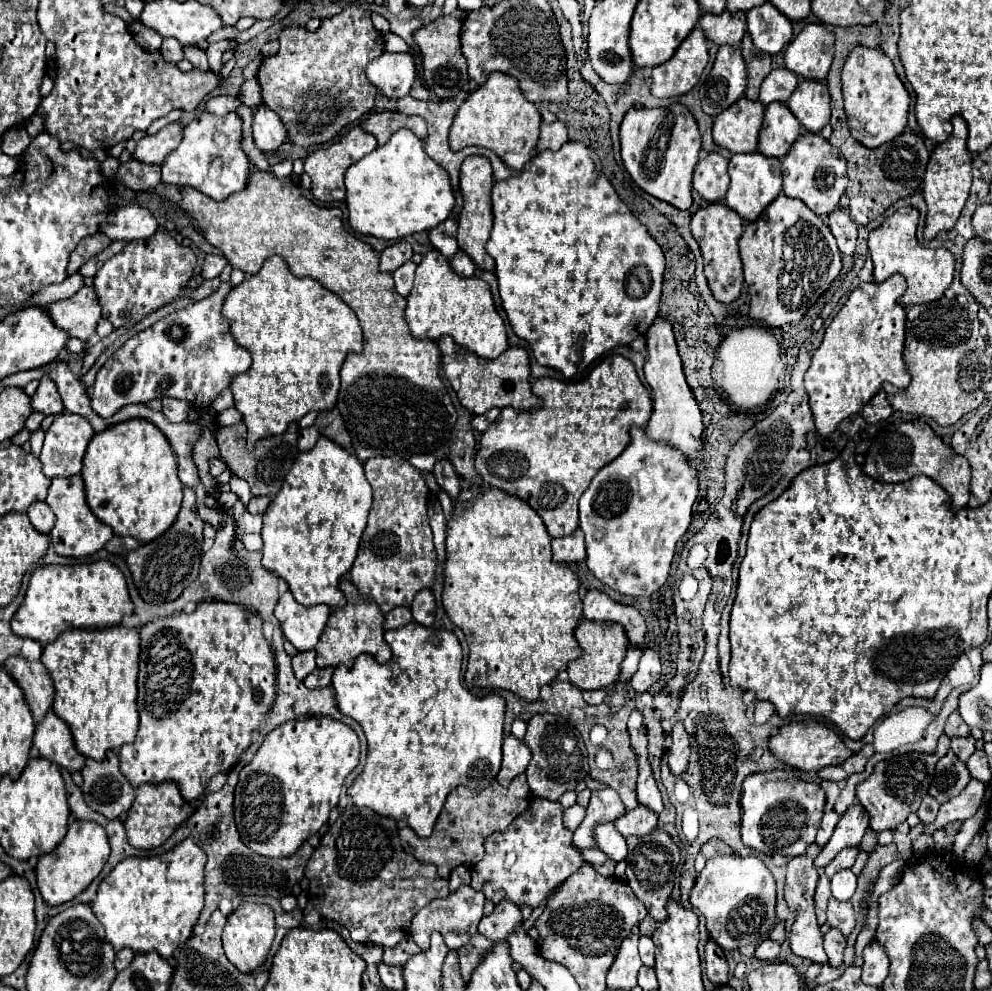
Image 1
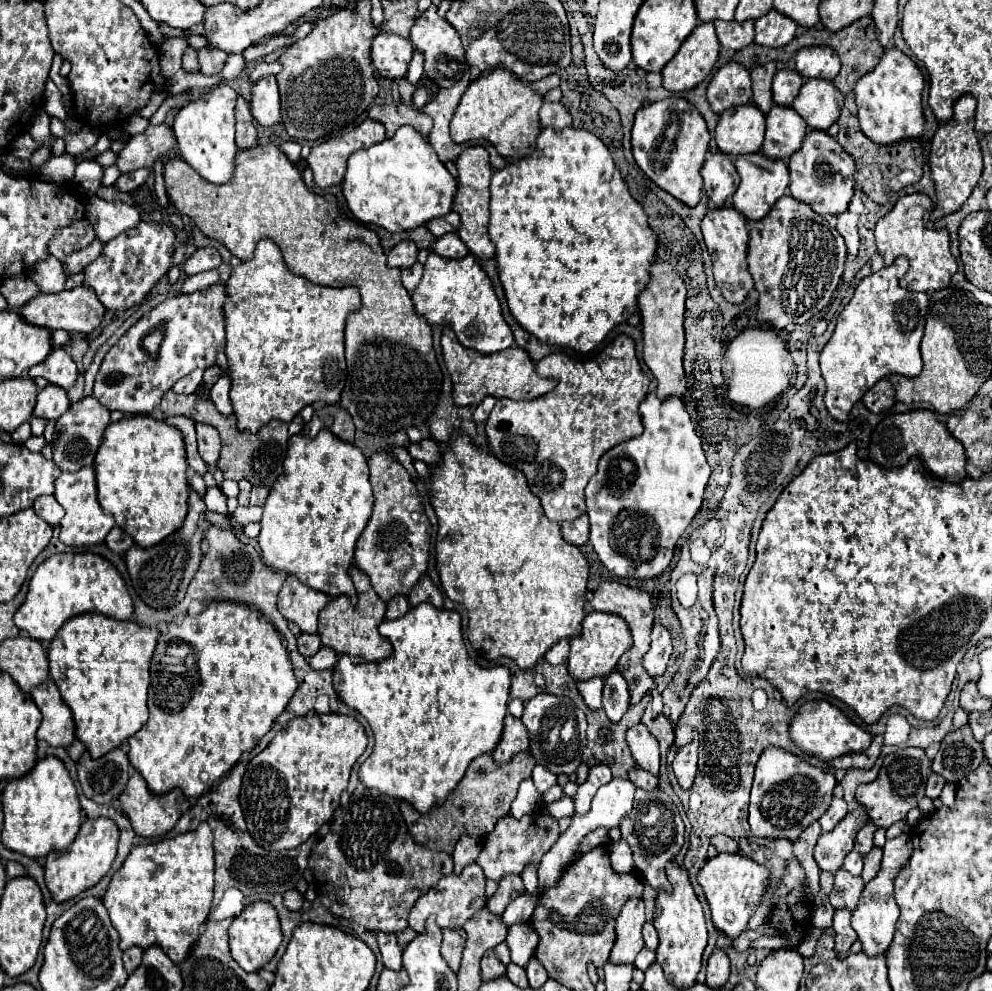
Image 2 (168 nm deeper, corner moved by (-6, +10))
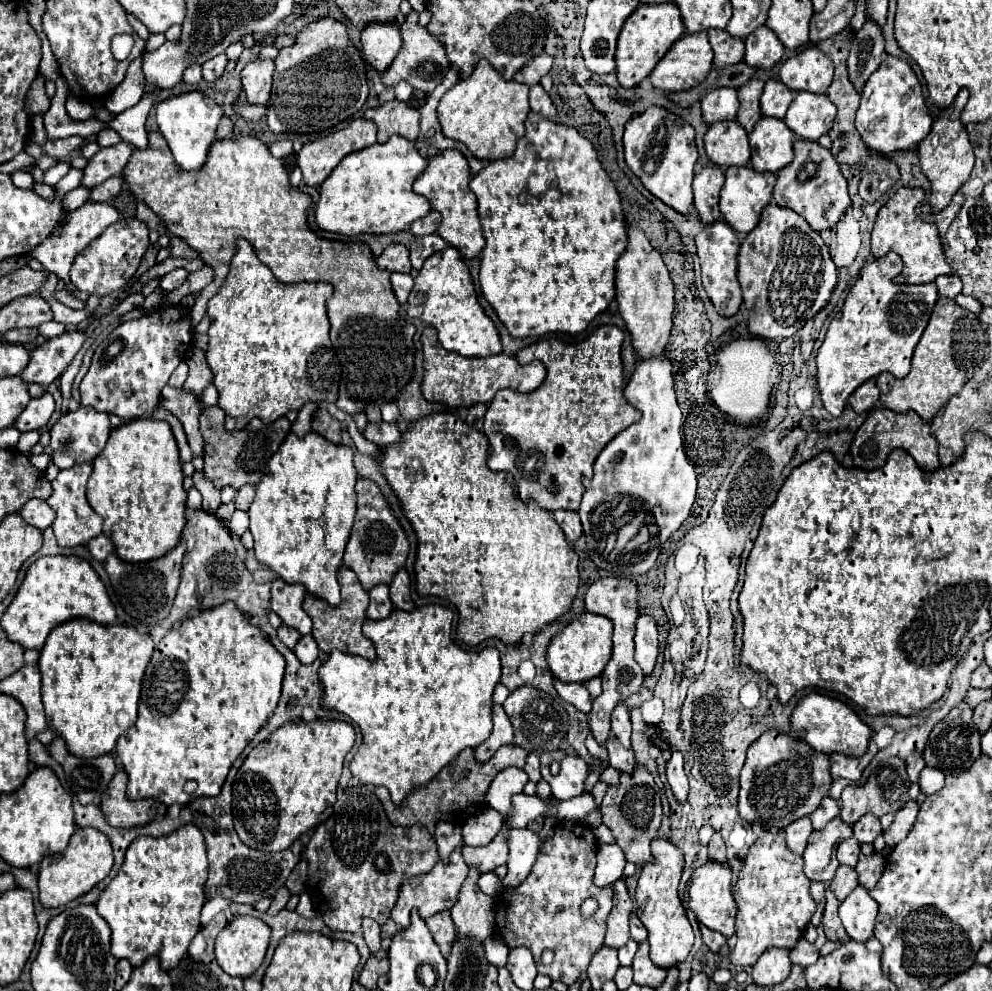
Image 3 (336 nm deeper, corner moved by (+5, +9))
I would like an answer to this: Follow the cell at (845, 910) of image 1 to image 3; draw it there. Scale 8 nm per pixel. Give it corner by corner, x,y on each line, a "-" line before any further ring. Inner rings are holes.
838,866
832,882
830,882
830,888
834,890
836,898
838,900
844,900
854,888
858,886
858,874
852,866

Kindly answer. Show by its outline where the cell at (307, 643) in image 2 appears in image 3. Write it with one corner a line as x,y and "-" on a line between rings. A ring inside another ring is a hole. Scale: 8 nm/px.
280,626
278,628
278,638
288,646
288,648
292,648
296,642
298,642
298,638
300,638
300,634
298,634
298,630
294,630
294,628
288,628
288,626

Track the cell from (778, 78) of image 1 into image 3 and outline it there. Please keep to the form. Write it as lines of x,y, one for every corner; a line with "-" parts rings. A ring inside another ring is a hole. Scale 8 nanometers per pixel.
768,80
764,86
764,92
760,96
760,110
764,116
770,118
784,118
790,102
794,100
794,94
790,88
786,88
778,80

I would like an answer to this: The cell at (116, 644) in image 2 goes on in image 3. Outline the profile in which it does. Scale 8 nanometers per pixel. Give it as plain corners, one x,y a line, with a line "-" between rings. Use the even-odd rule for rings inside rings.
74,618
56,626
40,650
42,702
48,728
64,738
66,750
80,758
110,754
116,740
134,726
144,670
152,658
154,642
132,626
102,626

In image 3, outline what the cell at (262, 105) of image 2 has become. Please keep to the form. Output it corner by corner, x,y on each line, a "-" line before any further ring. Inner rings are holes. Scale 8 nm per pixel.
252,58
244,66
242,86
244,86
246,98
250,98
250,102
262,102
262,104
268,102
270,86
272,86
272,72
274,72
274,60

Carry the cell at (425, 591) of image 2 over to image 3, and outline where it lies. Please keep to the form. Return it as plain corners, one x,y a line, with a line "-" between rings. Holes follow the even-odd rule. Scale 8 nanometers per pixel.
404,568
398,570
398,574
390,582
390,600
400,610
408,610
410,612
410,610
416,608
412,598
410,598
410,578
408,578
408,572

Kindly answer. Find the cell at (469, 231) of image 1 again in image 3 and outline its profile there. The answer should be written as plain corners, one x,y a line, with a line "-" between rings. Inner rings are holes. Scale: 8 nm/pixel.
442,150
436,156
428,158
426,170
414,182
414,190
426,196
432,208
442,214
442,224
438,226
438,234
450,246
458,248
464,258
474,258
482,252
484,236
482,236
482,226
476,212
478,208
476,198
474,198
474,192
468,188
468,184
470,184
470,170
460,150

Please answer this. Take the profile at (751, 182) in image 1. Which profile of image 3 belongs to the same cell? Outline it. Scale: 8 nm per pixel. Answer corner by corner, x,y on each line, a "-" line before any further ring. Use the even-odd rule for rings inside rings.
726,168
726,182
720,190
720,212
724,216
724,222
732,226
738,234
748,234
754,230
754,226
760,220
762,210
772,200
772,188
774,188
774,174
758,174
752,168

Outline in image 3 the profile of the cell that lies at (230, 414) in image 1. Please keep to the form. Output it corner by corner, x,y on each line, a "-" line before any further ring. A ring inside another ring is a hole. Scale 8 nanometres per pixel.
208,384
208,388
204,388
200,396
202,396
202,404
204,404
204,406
214,406
214,404
218,404
218,390
216,390
214,384

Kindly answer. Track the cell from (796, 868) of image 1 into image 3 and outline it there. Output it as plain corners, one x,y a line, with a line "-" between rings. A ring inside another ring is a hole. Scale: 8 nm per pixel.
808,816
798,818
794,822
790,822
790,826
786,826
786,838
788,838
788,848
796,854
802,854
808,842
808,836
812,832
812,822

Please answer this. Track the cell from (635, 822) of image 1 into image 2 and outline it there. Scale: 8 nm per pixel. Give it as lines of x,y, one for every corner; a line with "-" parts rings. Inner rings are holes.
633,769
633,773
629,773
629,781
635,785
635,789
643,789
643,791
655,791
657,789
657,779
651,773
645,773
643,769

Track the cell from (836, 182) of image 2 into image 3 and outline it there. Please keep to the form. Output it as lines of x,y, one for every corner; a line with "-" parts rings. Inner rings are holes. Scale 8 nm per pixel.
810,140
794,142
794,162
778,172
778,180
774,186
774,202
804,216
816,232
832,228
852,204
848,196
848,182
840,172
838,162
828,148
822,148
818,142

